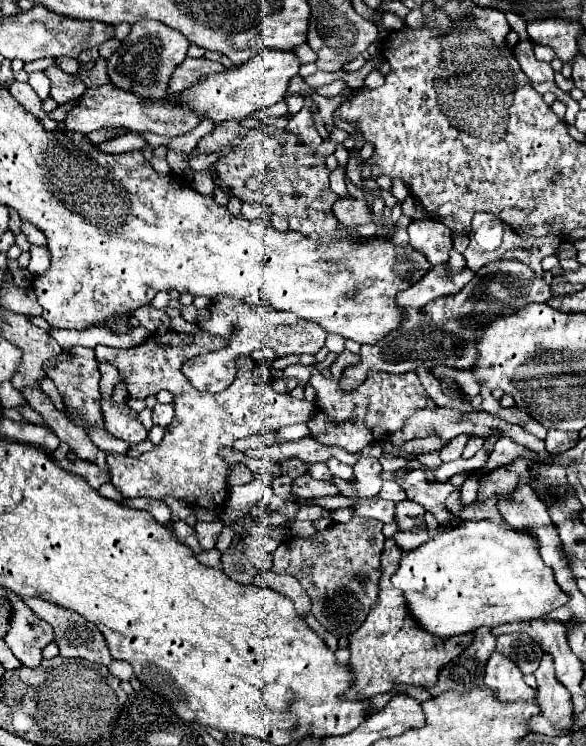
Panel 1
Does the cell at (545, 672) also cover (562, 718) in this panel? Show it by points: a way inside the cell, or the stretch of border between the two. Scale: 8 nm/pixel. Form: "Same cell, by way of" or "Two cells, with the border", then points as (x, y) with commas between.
Same cell, by way of (553, 715)

